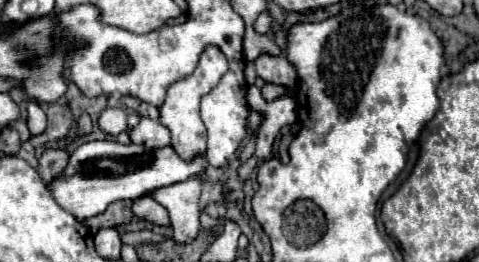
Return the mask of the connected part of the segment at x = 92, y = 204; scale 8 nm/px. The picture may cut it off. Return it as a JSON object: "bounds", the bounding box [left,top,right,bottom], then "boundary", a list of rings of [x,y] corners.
{"bounds":[48,141,206,221],"boundary":[[[90,141],[80,145],[72,159],[68,161],[66,169],[48,185],[48,191],[52,193],[54,201],[68,213],[72,213],[76,219],[86,221],[94,215],[100,215],[106,211],[106,207],[114,201],[122,199],[138,199],[154,189],[180,183],[196,173],[204,173],[206,159],[196,157],[194,161],[186,163],[176,155],[172,147],[162,149],[148,149],[144,145],[122,145],[116,141]]]}

